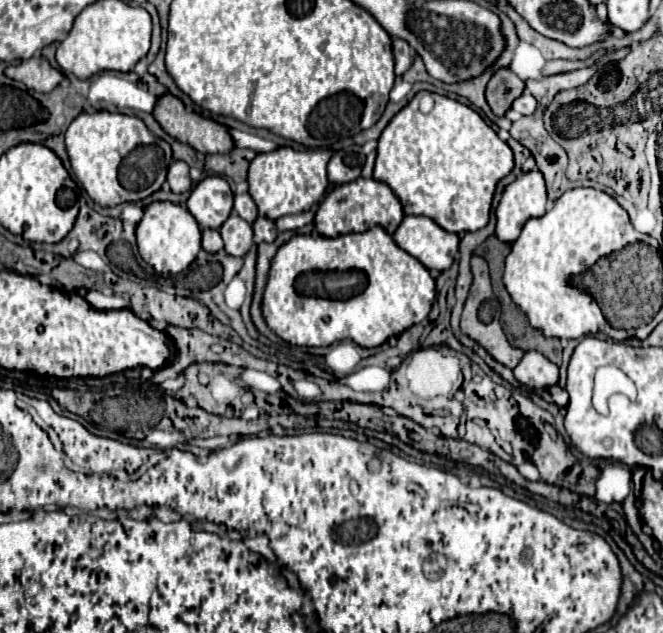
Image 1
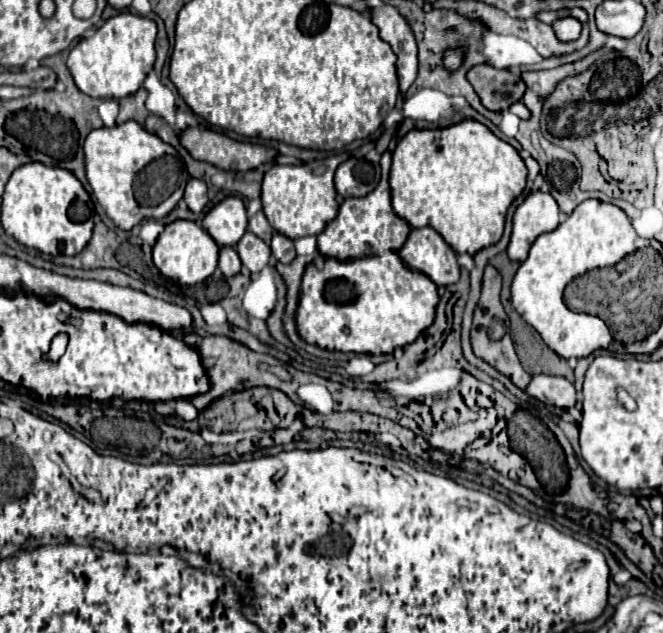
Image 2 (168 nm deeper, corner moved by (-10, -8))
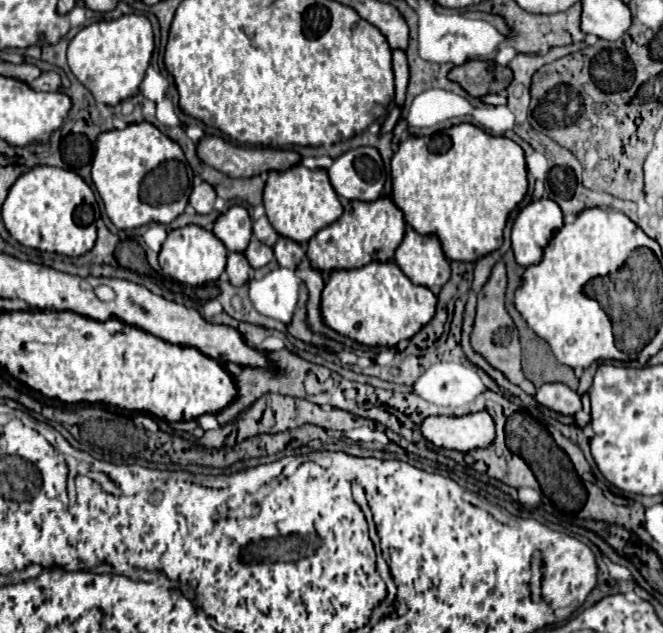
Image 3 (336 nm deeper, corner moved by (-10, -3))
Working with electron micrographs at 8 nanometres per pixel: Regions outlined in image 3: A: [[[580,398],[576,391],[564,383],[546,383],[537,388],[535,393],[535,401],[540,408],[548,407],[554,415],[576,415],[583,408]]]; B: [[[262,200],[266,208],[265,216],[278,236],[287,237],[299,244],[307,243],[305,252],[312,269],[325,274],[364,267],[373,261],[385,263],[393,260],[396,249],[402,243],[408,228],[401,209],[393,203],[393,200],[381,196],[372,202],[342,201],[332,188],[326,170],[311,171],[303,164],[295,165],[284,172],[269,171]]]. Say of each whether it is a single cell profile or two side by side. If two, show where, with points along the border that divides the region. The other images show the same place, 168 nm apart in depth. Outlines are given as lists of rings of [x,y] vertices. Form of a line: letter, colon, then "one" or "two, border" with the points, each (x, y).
A: one
B: two, border (344, 201), (340, 216), (320, 228), (307, 242)

